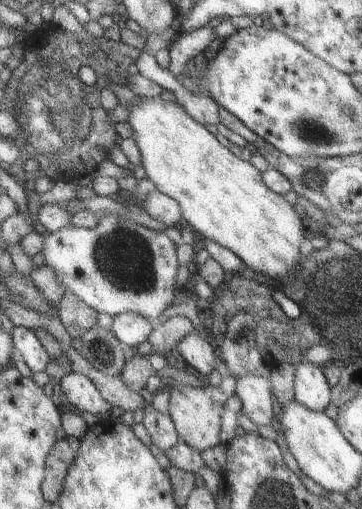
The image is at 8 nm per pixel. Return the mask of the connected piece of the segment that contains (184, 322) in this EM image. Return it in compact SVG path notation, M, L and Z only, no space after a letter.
M177 315L168 318L164 323L158 323L151 331L147 343L155 353L169 357L175 345L191 333L194 333L192 321Z

